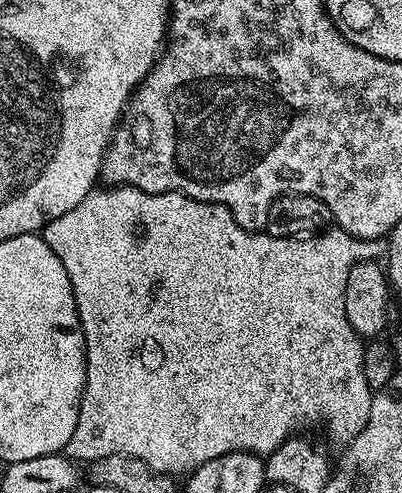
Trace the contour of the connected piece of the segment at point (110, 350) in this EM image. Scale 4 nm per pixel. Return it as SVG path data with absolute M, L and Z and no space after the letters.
M105 185L90 191L87 197L83 197L83 201L79 201L79 205L75 205L75 209L63 213L63 217L55 217L55 221L43 229L43 238L69 278L77 317L85 338L85 392L81 395L75 431L71 433L71 441L67 441L64 449L64 454L70 459L89 465L103 457L130 455L156 471L189 473L207 461L232 451L251 451L254 455L268 456L269 452L277 448L277 435L287 429L291 415L297 415L297 403L293 399L277 399L275 389L297 389L299 397L299 393L307 389L307 379L315 373L317 365L325 357L331 357L333 351L341 345L339 339L349 339L349 423L341 423L343 427L339 429L327 429L327 435L333 441L348 441L361 432L363 425L367 425L374 392L369 389L367 378L364 377L366 344L351 329L351 321L347 321L347 313L343 309L347 273L351 273L353 266L359 262L359 255L353 248L355 240L346 231L326 229L312 237L278 239L268 233L245 231L237 225L228 209L218 203L204 203L180 195L178 191L147 193L134 187Z

